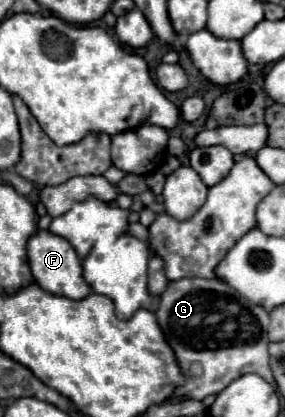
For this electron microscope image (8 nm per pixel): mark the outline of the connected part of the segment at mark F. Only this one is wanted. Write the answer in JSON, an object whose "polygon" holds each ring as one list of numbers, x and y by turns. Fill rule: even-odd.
{"polygon":[[36,231,28,241,28,259,30,259,34,281,44,291,74,299,74,301,80,301,92,293,92,289,88,287,82,275,82,259,76,255,74,247,66,239,60,239,58,235,52,235,50,231]]}

